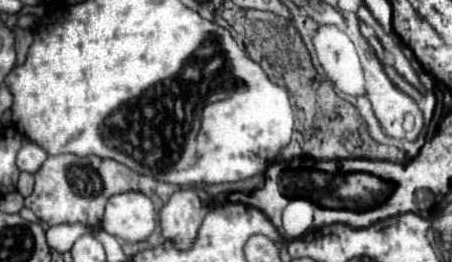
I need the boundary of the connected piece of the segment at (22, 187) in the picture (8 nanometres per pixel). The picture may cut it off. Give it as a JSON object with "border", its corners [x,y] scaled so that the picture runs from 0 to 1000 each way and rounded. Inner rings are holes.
{"border":[[[44,656],[40,733],[44,733],[44,740],[58,756],[58,748],[66,748],[71,718],[75,718],[75,664],[66,664],[66,656]]]}

